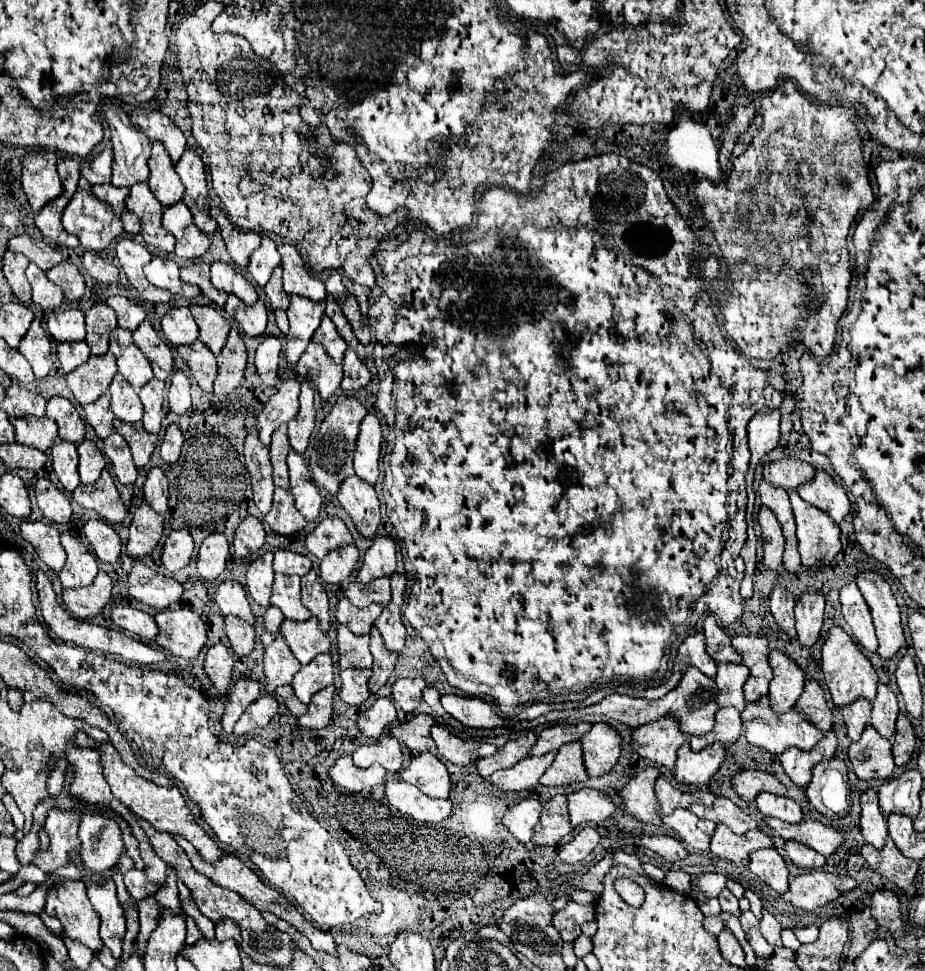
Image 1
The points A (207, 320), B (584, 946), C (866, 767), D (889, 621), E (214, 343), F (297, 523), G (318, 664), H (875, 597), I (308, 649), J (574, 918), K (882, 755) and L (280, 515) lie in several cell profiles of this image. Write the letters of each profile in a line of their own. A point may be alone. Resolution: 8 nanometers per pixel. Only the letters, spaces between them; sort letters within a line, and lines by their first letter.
A E
B
C K
D H
F L
G
I
J

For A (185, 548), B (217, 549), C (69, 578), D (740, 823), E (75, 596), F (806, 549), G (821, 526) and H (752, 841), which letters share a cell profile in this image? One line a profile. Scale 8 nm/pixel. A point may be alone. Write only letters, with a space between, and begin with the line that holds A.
A
B
C
D
E
F G
H

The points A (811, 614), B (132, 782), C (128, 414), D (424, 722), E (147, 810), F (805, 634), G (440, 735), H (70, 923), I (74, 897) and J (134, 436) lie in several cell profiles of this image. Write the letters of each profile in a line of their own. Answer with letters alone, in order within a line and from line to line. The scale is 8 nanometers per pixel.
A F
B E
C
D
G
H I
J

